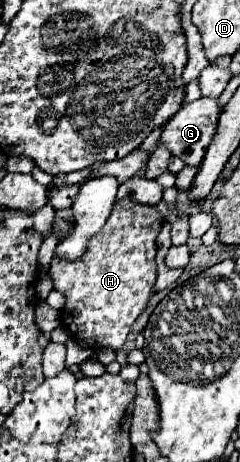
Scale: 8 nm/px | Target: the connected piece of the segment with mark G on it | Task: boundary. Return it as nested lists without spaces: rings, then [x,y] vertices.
[[[201,97],[193,103],[185,103],[181,107],[181,111],[163,127],[161,131],[161,143],[167,143],[169,151],[183,159],[185,165],[191,165],[191,167],[199,167],[203,157],[205,157],[205,151],[207,147],[211,145],[215,133],[217,133],[217,123],[219,123],[219,115],[221,115],[221,107],[217,103],[217,99],[207,99],[207,97]]]

